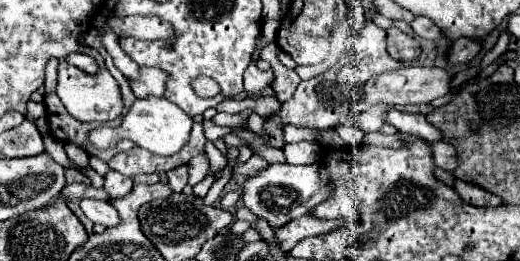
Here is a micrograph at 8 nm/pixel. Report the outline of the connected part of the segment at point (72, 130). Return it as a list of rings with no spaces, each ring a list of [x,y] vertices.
[[[49,59],[49,63],[47,63],[47,79],[45,79],[45,107],[47,107],[47,119],[49,119],[51,135],[57,141],[63,141],[63,143],[75,143],[77,147],[81,147],[83,151],[87,151],[93,157],[99,157],[101,161],[109,161],[111,157],[115,157],[119,153],[119,149],[125,149],[125,151],[133,149],[135,143],[131,143],[127,139],[121,141],[117,145],[117,149],[107,149],[107,151],[99,151],[93,145],[87,145],[87,131],[93,127],[93,123],[79,123],[63,107],[63,103],[57,97],[57,91],[55,91],[57,67],[59,67],[59,61]]]

